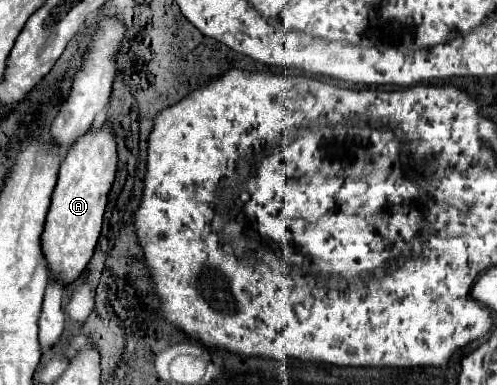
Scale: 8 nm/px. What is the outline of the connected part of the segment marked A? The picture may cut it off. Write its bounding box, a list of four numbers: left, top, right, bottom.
[43,123,117,283]

